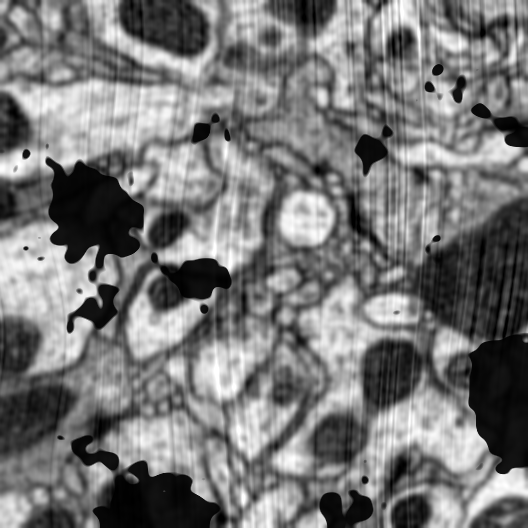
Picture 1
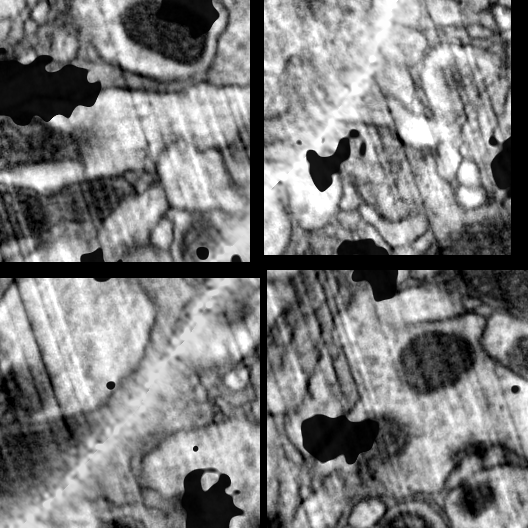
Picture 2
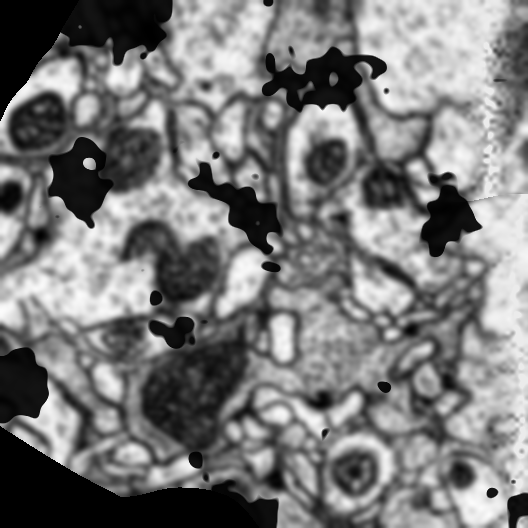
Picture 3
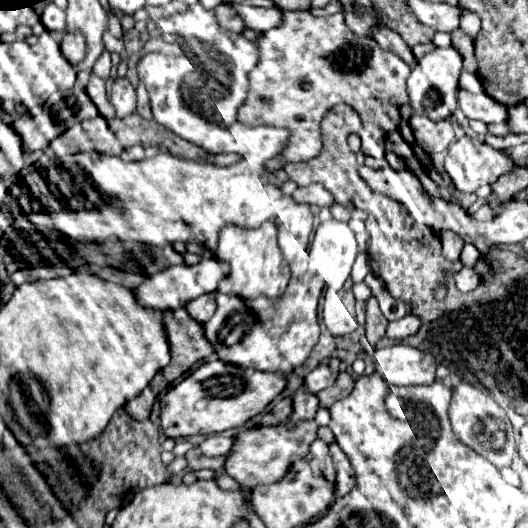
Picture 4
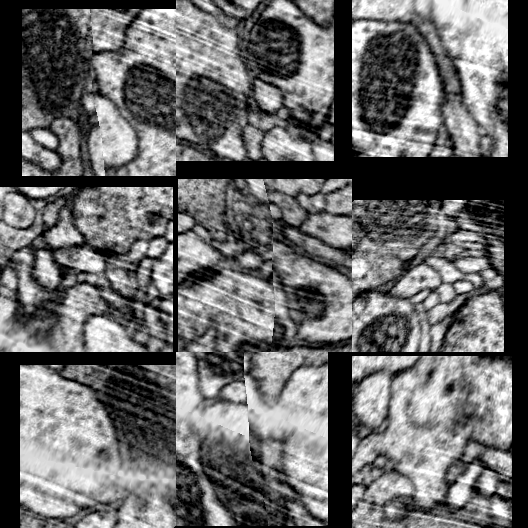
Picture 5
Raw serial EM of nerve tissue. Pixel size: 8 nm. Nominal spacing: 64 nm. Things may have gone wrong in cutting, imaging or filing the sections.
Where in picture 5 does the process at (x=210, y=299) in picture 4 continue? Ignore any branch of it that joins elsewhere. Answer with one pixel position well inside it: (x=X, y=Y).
(x=238, y=391)

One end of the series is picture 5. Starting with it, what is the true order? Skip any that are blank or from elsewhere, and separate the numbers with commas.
5, 3, 2, 4, 1

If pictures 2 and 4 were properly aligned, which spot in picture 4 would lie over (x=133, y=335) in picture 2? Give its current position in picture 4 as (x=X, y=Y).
(x=136, y=375)

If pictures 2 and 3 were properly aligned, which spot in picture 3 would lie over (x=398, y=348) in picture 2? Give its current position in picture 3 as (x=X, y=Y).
(x=219, y=246)

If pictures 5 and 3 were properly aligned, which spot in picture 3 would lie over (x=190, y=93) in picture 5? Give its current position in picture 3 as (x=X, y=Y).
(x=127, y=177)

